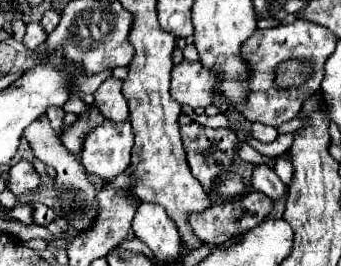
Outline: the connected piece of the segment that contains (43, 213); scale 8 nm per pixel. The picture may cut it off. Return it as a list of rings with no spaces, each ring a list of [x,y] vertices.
[[[35,203],[35,215],[33,215],[33,223],[41,225],[41,227],[47,227],[51,221],[57,219],[57,213],[51,211],[49,207],[41,205],[41,203]]]

